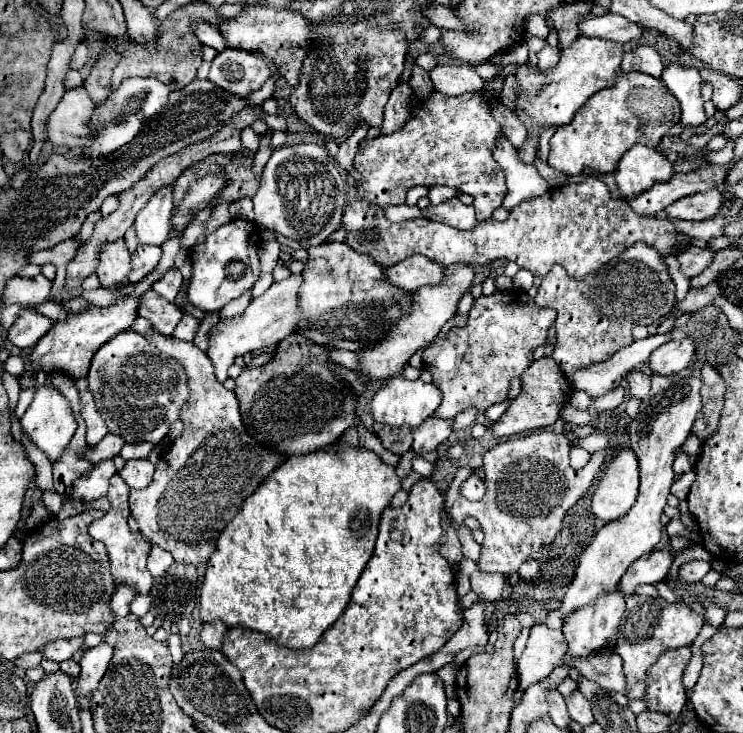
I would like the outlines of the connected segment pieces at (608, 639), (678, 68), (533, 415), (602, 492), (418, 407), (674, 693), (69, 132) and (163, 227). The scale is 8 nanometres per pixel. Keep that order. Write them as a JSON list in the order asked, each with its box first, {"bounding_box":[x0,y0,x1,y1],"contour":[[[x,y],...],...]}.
[{"bounding_box":[563,589,625,657],"contour":[[[615,589],[615,591],[603,591],[599,595],[599,599],[593,601],[591,605],[585,605],[585,607],[569,613],[563,623],[563,635],[569,643],[569,653],[573,657],[587,657],[591,651],[615,647],[617,627],[623,617],[623,611],[625,611],[625,597],[619,589]]]},{"bounding_box":[663,63,707,127],"contour":[[[671,63],[663,71],[663,83],[667,89],[677,97],[681,105],[681,125],[683,127],[699,127],[707,121],[705,109],[703,109],[703,97],[699,93],[699,87],[703,83],[699,71],[695,67]]]},{"bounding_box":[493,357,571,437],"contour":[[[541,357],[541,359],[533,361],[531,367],[527,367],[527,371],[521,375],[521,381],[523,381],[521,395],[511,401],[509,409],[493,425],[495,437],[509,437],[515,433],[553,425],[559,419],[559,409],[571,397],[571,385],[567,385],[565,375],[561,373],[559,365],[555,365],[555,361],[551,357]]]},{"bounding_box":[593,447,639,521],"contour":[[[631,447],[621,449],[605,467],[593,493],[593,513],[603,521],[623,517],[635,503],[639,489],[639,459]]]},{"bounding_box":[371,377,441,427],"contour":[[[393,377],[389,379],[387,385],[379,389],[379,393],[375,393],[371,409],[373,409],[375,421],[379,423],[387,423],[395,427],[401,427],[401,425],[419,427],[429,415],[435,413],[439,403],[441,403],[441,391],[433,383],[423,383],[421,379],[409,381],[405,377]]]},{"bounding_box":[645,649,691,713],"contour":[[[667,649],[659,655],[657,663],[647,671],[645,703],[649,711],[681,713],[685,707],[685,689],[681,675],[691,659],[691,649]]]},{"bounding_box":[45,87,93,149],"contour":[[[75,87],[65,91],[55,111],[45,123],[47,141],[65,149],[83,149],[91,143],[87,135],[87,121],[91,117],[93,101],[89,99],[85,87]]]},{"bounding_box":[135,185,173,245],"contour":[[[165,185],[137,213],[135,229],[141,243],[163,245],[169,239],[171,211],[173,211],[173,185]]]}]

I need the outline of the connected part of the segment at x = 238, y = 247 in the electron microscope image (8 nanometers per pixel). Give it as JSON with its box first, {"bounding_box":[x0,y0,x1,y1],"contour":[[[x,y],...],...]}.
{"bounding_box":[189,219,259,313],"contour":[[[233,219],[221,225],[215,233],[207,235],[205,243],[199,243],[191,251],[193,277],[189,285],[189,303],[197,309],[211,313],[221,311],[229,301],[241,297],[259,279],[259,255],[257,255],[259,229],[245,219]]]}

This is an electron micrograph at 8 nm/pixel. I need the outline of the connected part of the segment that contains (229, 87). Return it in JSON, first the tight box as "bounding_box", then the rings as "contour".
{"bounding_box":[209,49,271,97],"contour":[[[225,49],[213,59],[209,81],[231,95],[247,97],[249,93],[261,89],[269,75],[271,69],[259,53],[247,53],[243,49]]]}

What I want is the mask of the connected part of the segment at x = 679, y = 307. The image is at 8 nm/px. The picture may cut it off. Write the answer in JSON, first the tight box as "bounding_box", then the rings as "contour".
{"bounding_box":[671,283,721,315],"contour":[[[711,283],[711,285],[703,287],[703,289],[689,289],[687,295],[685,295],[685,299],[681,303],[675,303],[671,315],[673,313],[677,313],[677,315],[695,313],[699,309],[705,309],[713,301],[715,295],[721,295],[721,287],[717,283]]]}

